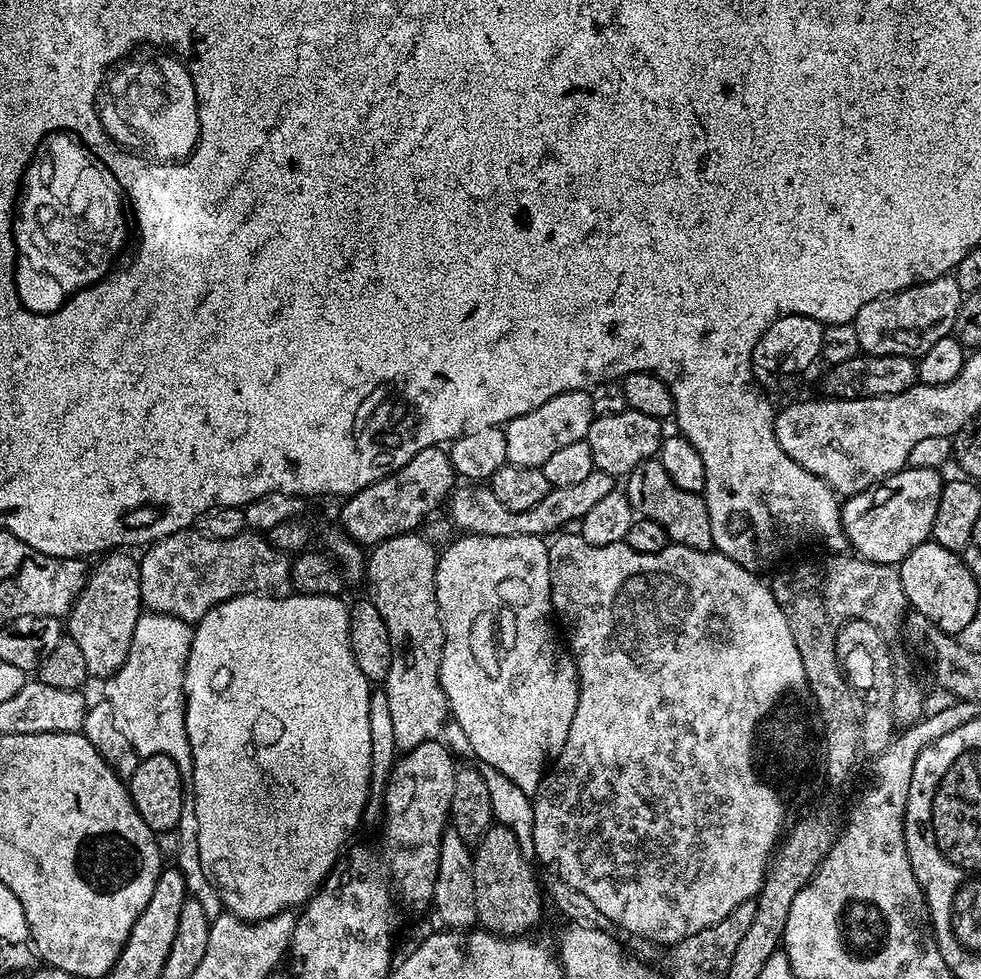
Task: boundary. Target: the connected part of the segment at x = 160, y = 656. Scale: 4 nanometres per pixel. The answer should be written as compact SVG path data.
M145 611L138 618L138 626L134 626L134 638L130 642L130 654L126 662L112 676L107 677L104 688L106 703L114 706L124 732L130 738L134 750L139 756L162 754L178 766L178 774L188 782L192 778L192 747L184 725L184 671L188 665L188 655L192 645L193 625L173 616Z

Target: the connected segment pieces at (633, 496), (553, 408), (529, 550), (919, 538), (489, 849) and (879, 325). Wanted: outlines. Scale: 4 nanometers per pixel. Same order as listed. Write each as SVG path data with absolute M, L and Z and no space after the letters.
M659 459L638 462L638 466L634 466L632 473L626 477L626 484L628 501L637 517L658 522L658 526L666 530L671 543L684 544L688 548L703 552L713 551L710 514L706 510L703 495L674 486L674 482L670 482L670 474L662 470Z
M587 391L563 392L550 398L550 402L542 402L538 410L530 410L503 425L508 463L523 468L543 468L546 458L562 450L562 446L585 439L593 419L592 403Z
M457 535L457 540L445 552L439 553L436 561L436 597L440 607L440 621L444 627L444 649L440 655L440 688L448 699L451 719L470 738L471 755L477 756L480 764L488 764L498 774L506 774L518 790L527 796L535 796L538 786L544 781L546 769L560 755L566 746L566 734L570 732L570 722L574 720L574 710L578 708L576 664L571 655L556 640L552 640L552 595L550 594L550 558L548 544L543 536L474 536Z
M905 466L865 492L847 497L840 509L840 520L849 545L863 559L899 566L910 550L922 546L932 535L938 502L945 485L940 475L935 468Z
M493 823L487 834L475 845L472 854L474 866L474 910L479 927L496 936L515 938L531 933L546 908L542 884L532 873L520 839L506 826Z
M955 275L933 276L930 282L909 284L900 292L889 292L873 300L868 300L866 306L858 310L854 321L858 330L858 342L861 353L869 356L910 356L918 358L938 342L938 338L953 335L960 309L962 293Z

